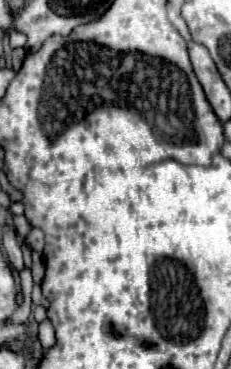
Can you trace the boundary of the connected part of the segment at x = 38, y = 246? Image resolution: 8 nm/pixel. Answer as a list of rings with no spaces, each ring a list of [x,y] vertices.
[[[32,228],[30,234],[28,234],[28,238],[26,238],[26,242],[28,242],[28,246],[32,250],[42,252],[44,250],[44,234],[42,234],[42,230],[40,228]]]

